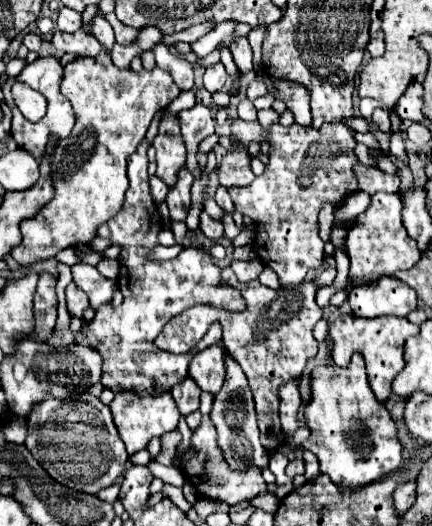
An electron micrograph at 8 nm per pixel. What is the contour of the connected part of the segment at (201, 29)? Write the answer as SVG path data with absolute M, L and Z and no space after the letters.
M206 22L206 24L196 24L196 26L190 26L190 28L182 30L182 32L172 34L172 36L164 36L162 42L164 42L164 44L174 44L174 42L182 40L182 42L192 44L192 42L200 40L204 34L208 34L210 30L214 30L214 24L210 24L210 22Z

